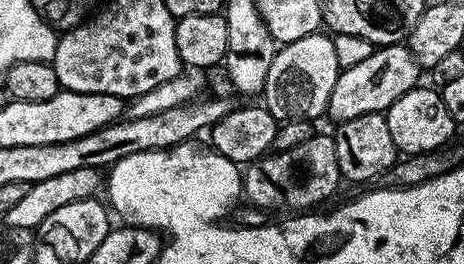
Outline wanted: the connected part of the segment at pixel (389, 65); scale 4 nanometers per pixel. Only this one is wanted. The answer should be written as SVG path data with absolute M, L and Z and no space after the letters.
M393 45L373 49L370 57L358 65L343 68L334 85L334 93L330 93L327 114L333 115L336 121L362 117L366 113L384 113L398 97L412 90L421 82L422 70L416 63L407 46Z

